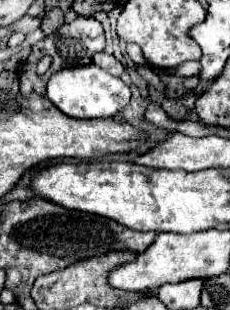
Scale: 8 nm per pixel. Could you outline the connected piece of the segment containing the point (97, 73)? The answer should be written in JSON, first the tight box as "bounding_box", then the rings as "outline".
{"bounding_box":[46,63,130,119],"outline":[[[94,63],[82,67],[66,67],[56,71],[46,87],[46,97],[66,115],[78,119],[96,119],[96,117],[112,117],[120,113],[130,101],[130,87],[120,79],[102,71]]]}

